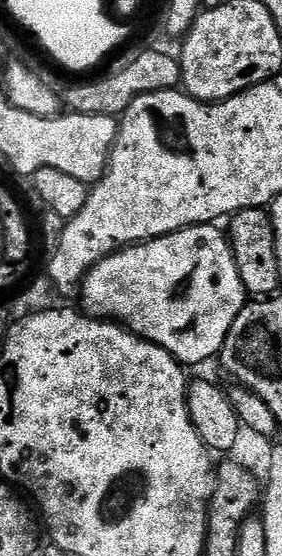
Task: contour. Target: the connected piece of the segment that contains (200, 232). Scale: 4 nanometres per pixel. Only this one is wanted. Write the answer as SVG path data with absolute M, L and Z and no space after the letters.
M217 224L209 225L193 225L191 229L181 229L175 233L169 233L163 237L153 237L151 241L143 241L127 245L124 249L119 249L110 257L105 257L100 263L96 263L96 267L92 267L86 274L85 281L80 286L80 294L82 293L81 308L85 310L91 317L97 317L103 321L117 321L119 325L125 325L131 329L136 335L140 335L144 339L148 339L152 343L156 343L160 347L164 347L164 351L168 351L173 357L182 362L183 366L202 365L205 361L210 361L219 356L224 347L224 339L228 335L228 331L232 327L232 323L236 323L236 315L240 315L240 311L248 303L248 294L244 283L240 277L240 267L236 265L236 255L234 248L230 246L229 236L225 232L218 230Z

